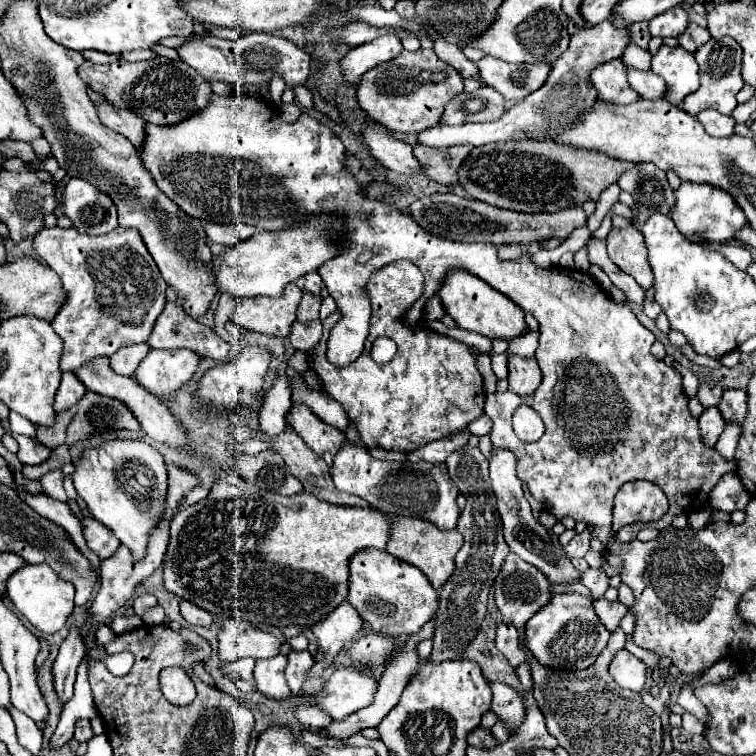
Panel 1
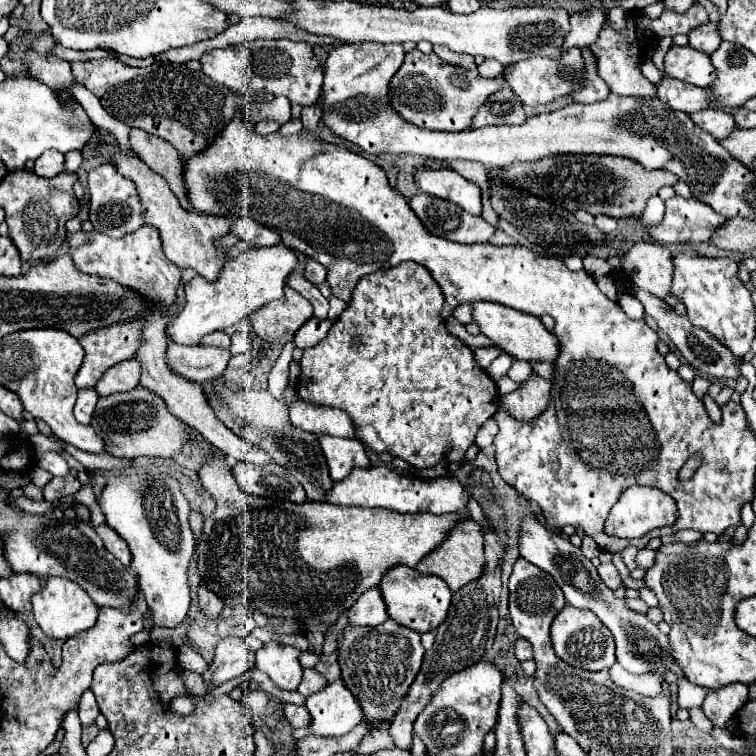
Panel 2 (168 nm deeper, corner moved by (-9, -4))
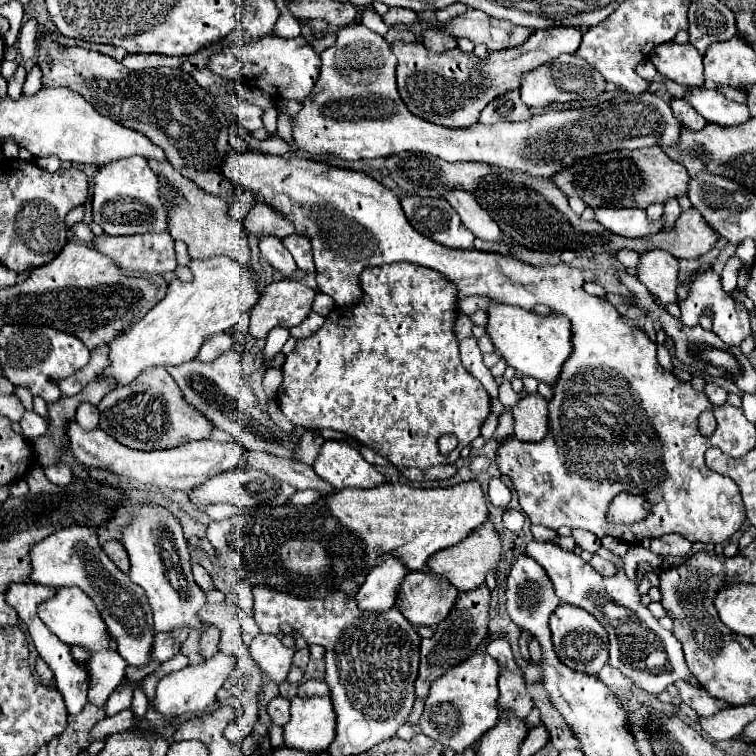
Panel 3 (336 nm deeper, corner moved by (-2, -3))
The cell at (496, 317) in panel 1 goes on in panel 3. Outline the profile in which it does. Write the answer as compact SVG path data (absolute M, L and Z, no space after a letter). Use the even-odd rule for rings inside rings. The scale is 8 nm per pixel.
M492 302L488 308L486 330L496 350L508 362L508 366L522 372L522 376L532 376L554 388L562 372L562 364L570 358L572 352L572 340L570 340L572 332L570 332L570 320L566 320L566 316L558 316L558 314L540 316L530 310L522 310L518 306L504 306Z

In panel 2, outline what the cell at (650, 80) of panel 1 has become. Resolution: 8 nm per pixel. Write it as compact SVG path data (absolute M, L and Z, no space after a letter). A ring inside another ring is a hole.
M663 77L655 87L657 87L657 97L661 101L669 103L677 111L691 115L695 111L711 107L709 89L699 89L699 87L687 85L683 81L677 81L673 77Z

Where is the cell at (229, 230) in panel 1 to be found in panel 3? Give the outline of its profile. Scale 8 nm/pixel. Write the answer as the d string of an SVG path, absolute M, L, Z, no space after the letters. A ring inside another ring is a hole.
M256 202L256 206L246 216L246 232L254 234L254 236L270 234L270 236L276 236L276 238L286 238L288 234L294 232L294 222L286 220L276 208L270 208L266 202Z

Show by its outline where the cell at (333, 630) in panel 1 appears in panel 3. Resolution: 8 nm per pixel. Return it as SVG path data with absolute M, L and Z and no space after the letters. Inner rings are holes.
M386 558L380 566L372 568L354 596L362 610L384 612L396 604L398 588L410 570L398 558Z

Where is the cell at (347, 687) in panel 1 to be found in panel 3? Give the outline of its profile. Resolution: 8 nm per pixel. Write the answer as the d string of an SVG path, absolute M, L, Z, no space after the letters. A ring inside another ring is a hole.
M294 696L290 702L290 720L282 726L284 746L304 752L326 750L336 734L336 714L330 696Z

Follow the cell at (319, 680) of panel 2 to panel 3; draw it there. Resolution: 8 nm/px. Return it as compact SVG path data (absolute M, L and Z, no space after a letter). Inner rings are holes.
M306 680L298 686L298 696L300 698L310 698L310 696L328 696L328 686L320 680Z

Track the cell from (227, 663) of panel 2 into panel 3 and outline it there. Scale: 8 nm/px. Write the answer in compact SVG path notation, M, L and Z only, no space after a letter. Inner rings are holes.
M216 654L212 656L210 660L204 660L202 664L198 666L186 666L178 672L172 672L168 676L164 676L160 682L158 682L158 688L156 688L156 696L154 700L150 702L150 706L162 714L164 718L172 720L174 716L180 716L180 714L186 714L186 712L200 712L200 710L206 710L208 706L212 706L216 702L216 692L222 688L224 680L230 676L232 668L234 668L234 658L232 656L226 656L226 654Z

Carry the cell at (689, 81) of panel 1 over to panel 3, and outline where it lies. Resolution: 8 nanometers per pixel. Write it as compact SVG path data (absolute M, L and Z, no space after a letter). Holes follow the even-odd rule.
M660 44L654 52L650 52L650 62L662 76L674 80L676 84L690 88L704 86L702 54L692 44Z

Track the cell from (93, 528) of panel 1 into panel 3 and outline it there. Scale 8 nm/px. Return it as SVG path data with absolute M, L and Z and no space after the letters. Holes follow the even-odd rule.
M110 540L110 542L106 542L104 546L104 552L108 554L108 558L122 570L122 572L130 572L130 560L128 560L128 552L126 552L126 548L120 544L120 542L116 542L116 540Z

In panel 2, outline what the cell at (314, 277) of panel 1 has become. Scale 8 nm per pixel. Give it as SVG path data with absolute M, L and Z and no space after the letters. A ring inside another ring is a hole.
M309 259L305 265L305 279L311 281L313 285L321 285L327 281L327 269L321 263Z

